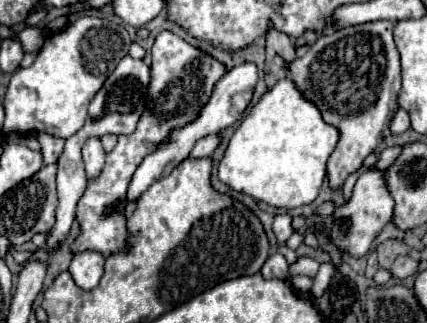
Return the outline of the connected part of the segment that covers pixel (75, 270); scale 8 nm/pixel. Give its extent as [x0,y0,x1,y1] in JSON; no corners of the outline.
[68,252,104,290]

